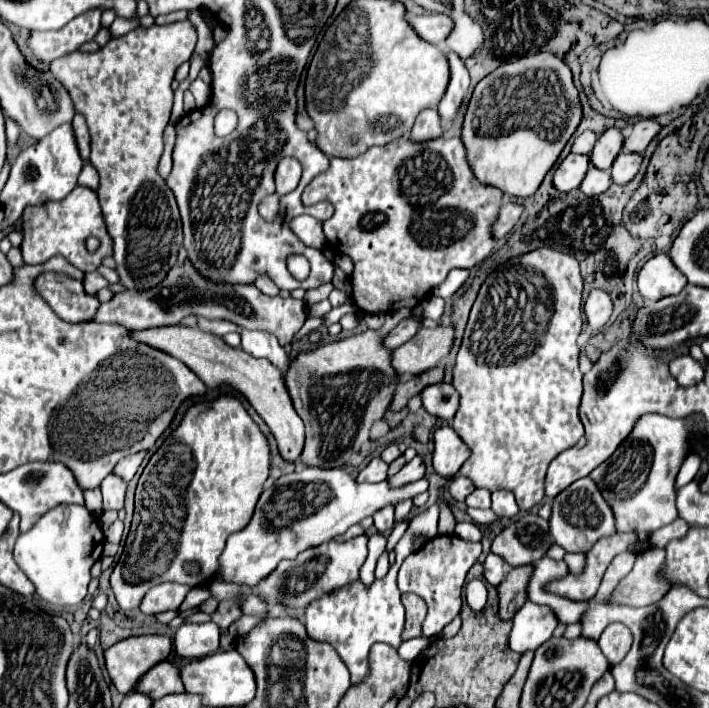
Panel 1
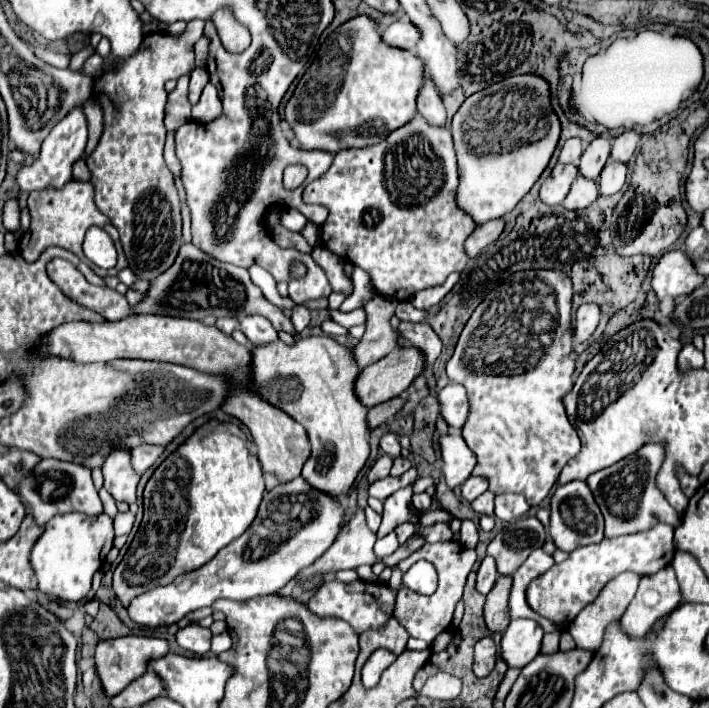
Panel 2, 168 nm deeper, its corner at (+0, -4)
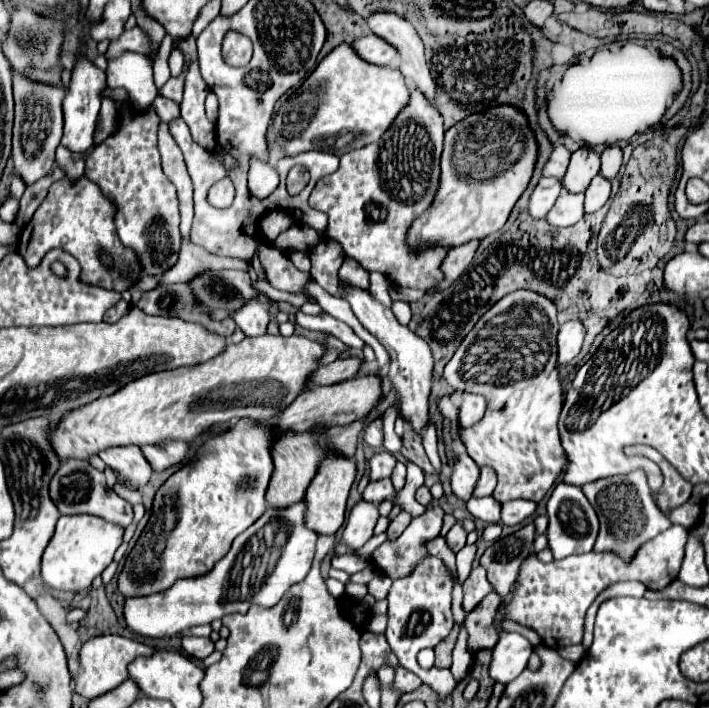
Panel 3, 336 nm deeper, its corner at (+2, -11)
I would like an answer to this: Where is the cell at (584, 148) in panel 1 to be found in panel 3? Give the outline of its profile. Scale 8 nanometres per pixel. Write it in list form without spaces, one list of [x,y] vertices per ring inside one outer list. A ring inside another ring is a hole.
[[[555,145],[545,169],[543,169],[543,175],[545,177],[555,177],[555,179],[563,179],[565,171],[567,171],[567,163],[571,159],[571,151],[565,149],[563,145]]]

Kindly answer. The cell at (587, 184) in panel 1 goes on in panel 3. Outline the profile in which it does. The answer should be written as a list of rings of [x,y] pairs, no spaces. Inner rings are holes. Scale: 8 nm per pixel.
[[[563,191],[553,209],[547,213],[547,221],[555,227],[569,227],[575,225],[583,213],[583,193]]]

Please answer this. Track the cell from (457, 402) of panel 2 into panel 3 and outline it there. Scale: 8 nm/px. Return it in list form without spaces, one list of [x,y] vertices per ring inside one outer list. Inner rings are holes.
[[[469,393],[469,397],[459,405],[459,427],[467,429],[477,423],[485,413],[485,399],[481,395]]]

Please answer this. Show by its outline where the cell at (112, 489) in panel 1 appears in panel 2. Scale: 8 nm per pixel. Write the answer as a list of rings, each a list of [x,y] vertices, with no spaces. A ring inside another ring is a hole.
[[[115,448],[103,462],[105,488],[113,494],[117,502],[133,504],[137,500],[139,474],[131,466],[131,452],[125,448]]]

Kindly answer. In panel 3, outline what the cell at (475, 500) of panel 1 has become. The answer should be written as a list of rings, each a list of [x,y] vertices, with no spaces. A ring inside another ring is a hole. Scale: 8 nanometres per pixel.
[[[491,495],[489,497],[481,497],[481,499],[469,499],[467,501],[467,509],[473,517],[487,521],[487,523],[499,523],[499,511],[501,511],[501,503],[495,501]]]

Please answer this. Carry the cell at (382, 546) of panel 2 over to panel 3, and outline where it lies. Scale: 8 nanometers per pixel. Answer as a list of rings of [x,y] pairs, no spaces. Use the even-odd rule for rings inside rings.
[[[427,507],[427,511],[415,519],[411,519],[409,527],[395,539],[381,543],[371,561],[385,569],[385,575],[391,579],[405,577],[411,567],[427,555],[423,543],[437,537],[443,525],[443,509],[441,507]]]

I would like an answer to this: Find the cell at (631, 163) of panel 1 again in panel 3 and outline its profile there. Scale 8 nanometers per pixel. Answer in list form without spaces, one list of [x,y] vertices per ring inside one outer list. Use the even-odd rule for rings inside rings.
[[[601,175],[593,177],[591,185],[585,191],[585,213],[595,213],[601,209],[611,195],[611,181],[603,179]]]

